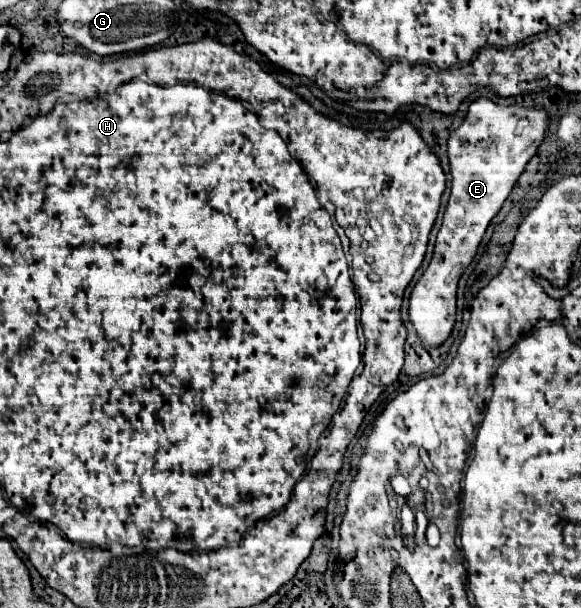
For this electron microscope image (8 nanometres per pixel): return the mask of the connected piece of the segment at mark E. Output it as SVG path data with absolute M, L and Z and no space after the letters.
M486 97L476 99L470 105L470 111L464 119L464 123L450 135L448 139L448 157L450 157L450 171L452 171L452 193L450 201L444 213L444 223L438 231L436 247L432 261L428 269L422 273L422 277L416 281L412 295L410 295L410 321L422 339L426 347L440 347L448 335L452 333L454 319L456 319L456 287L458 279L462 277L464 269L470 265L470 261L476 255L476 249L480 245L480 239L490 225L492 217L500 211L502 203L510 195L514 183L518 181L520 173L524 171L526 163L534 157L538 145L542 143L548 129L548 117L544 109L524 109L524 107L502 107L492 103Z

